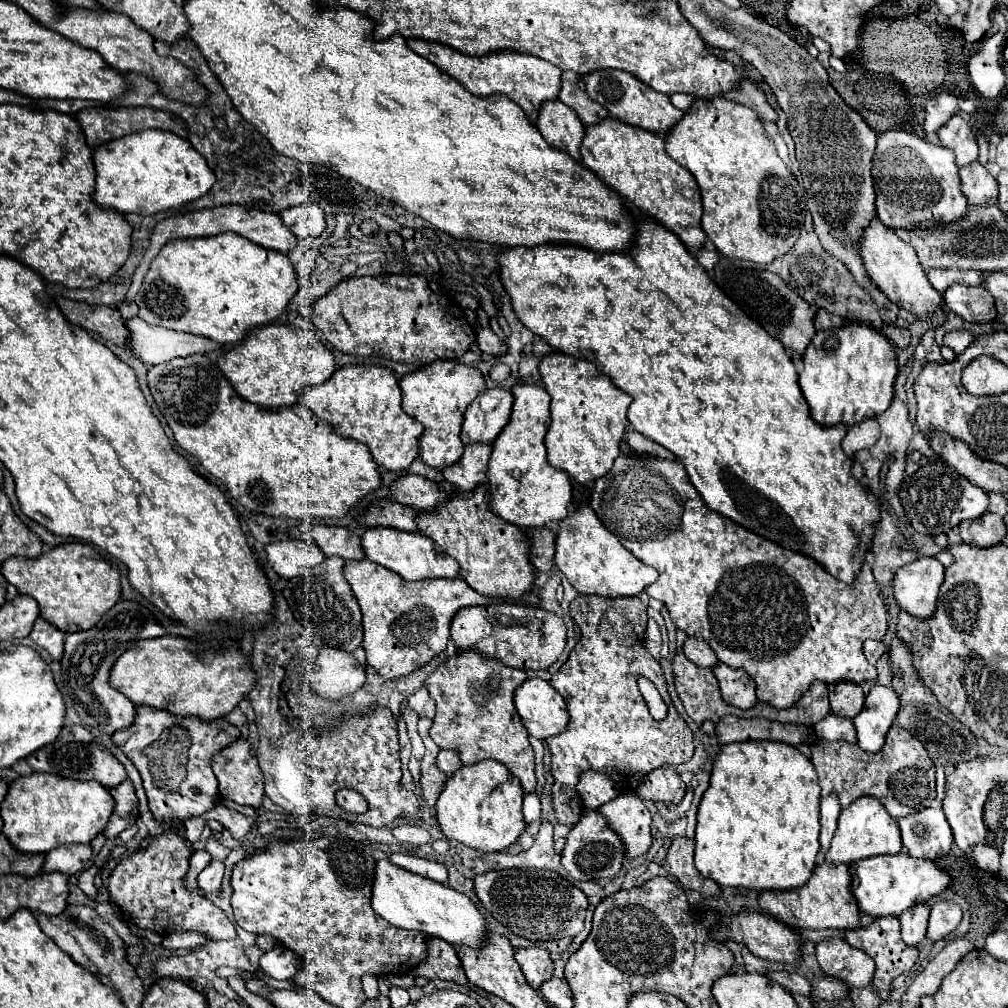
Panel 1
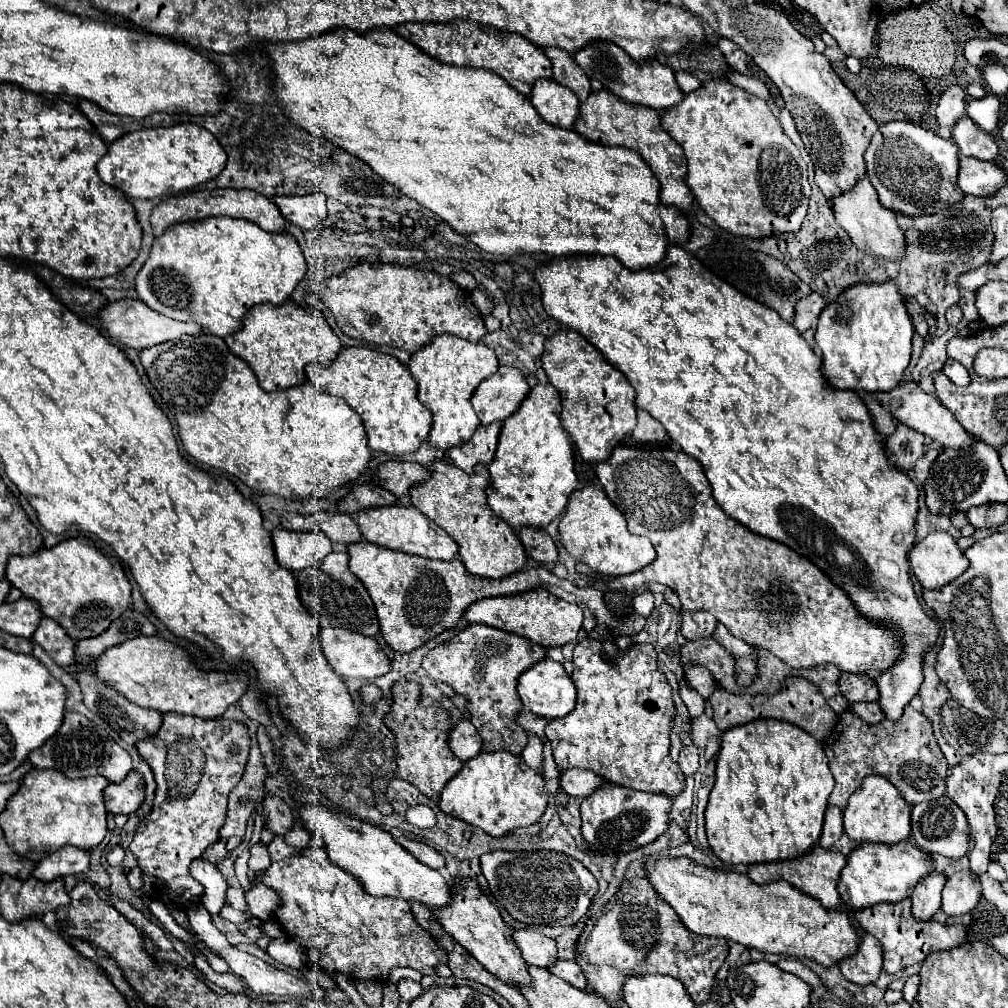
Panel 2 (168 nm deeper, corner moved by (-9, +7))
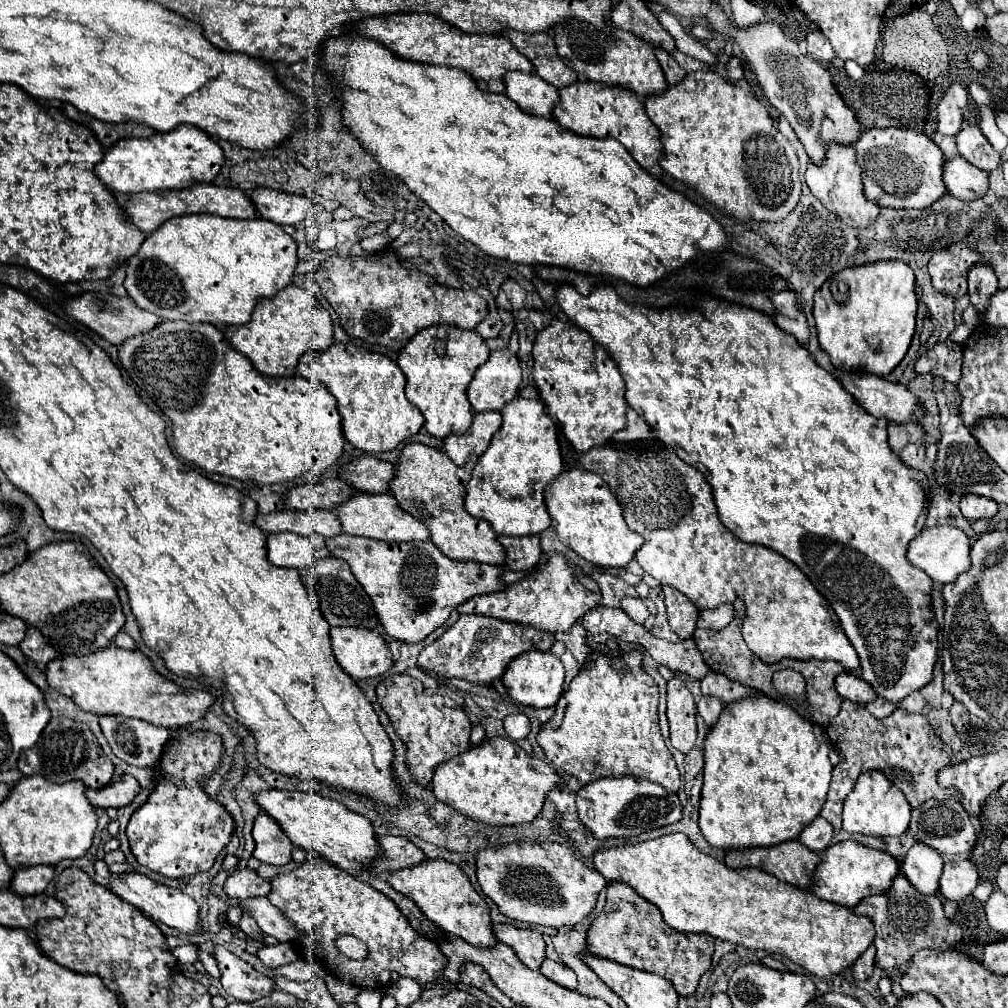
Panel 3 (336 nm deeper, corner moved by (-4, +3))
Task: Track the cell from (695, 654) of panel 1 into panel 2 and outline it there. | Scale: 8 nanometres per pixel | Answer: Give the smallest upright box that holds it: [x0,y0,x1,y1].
[680,611,716,641]

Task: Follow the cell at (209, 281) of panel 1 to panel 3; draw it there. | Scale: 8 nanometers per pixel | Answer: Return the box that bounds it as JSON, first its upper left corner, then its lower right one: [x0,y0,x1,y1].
[125,213,295,327]

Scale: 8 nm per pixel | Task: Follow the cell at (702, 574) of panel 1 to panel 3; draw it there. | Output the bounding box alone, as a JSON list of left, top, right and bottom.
[581,445,859,671]

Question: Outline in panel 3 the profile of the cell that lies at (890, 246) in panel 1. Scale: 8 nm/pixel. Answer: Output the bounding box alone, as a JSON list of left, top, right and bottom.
[805,147,879,227]

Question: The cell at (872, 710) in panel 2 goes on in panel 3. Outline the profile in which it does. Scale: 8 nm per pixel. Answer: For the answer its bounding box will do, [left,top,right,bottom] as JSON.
[867,697,895,719]

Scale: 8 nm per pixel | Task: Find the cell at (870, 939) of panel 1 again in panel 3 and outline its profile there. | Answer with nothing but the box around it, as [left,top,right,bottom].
[853,873,961,971]

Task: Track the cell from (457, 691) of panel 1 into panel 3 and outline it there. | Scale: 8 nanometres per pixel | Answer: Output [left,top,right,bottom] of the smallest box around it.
[417,615,553,687]

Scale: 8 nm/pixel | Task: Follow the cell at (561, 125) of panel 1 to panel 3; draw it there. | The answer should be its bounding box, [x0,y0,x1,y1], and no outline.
[505,71,559,119]

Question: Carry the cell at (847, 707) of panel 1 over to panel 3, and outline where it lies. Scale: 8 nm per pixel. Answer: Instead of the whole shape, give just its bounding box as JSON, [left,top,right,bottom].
[835,671,877,705]

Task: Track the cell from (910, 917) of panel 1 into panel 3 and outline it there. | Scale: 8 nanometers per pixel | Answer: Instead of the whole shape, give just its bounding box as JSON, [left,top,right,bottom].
[903,843,943,897]

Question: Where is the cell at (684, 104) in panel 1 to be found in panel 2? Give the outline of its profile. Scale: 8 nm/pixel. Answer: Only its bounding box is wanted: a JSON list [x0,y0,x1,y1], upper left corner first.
[674,71,702,93]

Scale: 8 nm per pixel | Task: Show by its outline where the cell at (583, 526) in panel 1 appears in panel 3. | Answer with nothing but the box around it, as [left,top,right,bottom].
[545,471,645,569]

